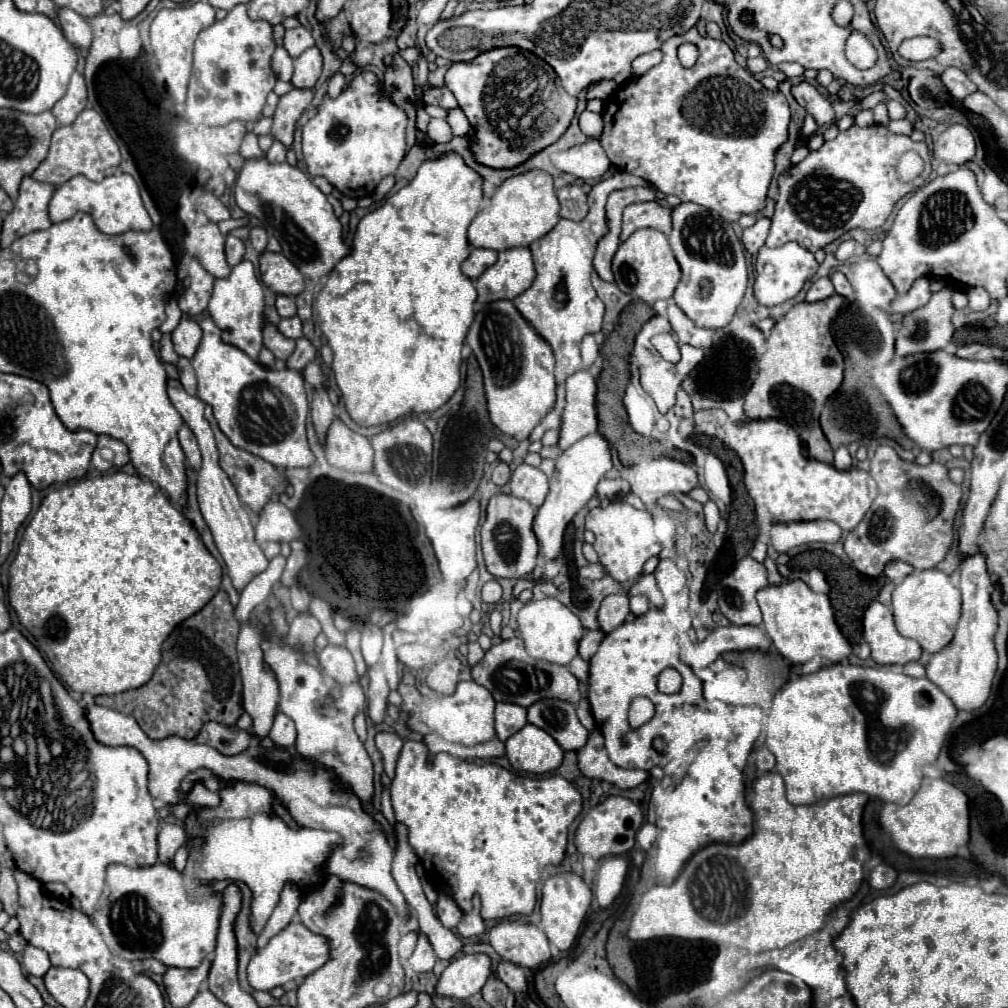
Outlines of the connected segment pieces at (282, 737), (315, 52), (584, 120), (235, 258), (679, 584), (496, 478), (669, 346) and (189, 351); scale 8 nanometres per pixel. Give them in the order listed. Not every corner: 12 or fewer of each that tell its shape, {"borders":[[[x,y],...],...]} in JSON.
{"borders":[[[276,714],[270,740],[276,746],[296,742],[294,722]],[[308,48],[294,62],[294,88],[314,88],[322,72],[320,50]],[[580,114],[580,128],[588,138],[602,134],[600,114]],[[226,238],[226,260],[232,268],[244,260],[244,242]],[[674,562],[656,568],[658,588],[664,596],[688,586],[686,574]],[[498,462],[492,482],[502,486],[510,480],[510,468],[506,462]],[[670,334],[652,338],[654,348],[668,360],[678,362],[678,342]],[[182,318],[172,332],[178,356],[192,358],[202,340],[202,328]]]}

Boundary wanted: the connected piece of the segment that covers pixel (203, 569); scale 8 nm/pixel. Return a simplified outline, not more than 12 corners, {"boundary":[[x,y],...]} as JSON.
{"boundary":[[60,486],[9,605],[70,690],[152,678],[222,568],[158,486]]}

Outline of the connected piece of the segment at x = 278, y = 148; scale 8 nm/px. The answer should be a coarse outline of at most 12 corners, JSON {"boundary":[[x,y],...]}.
{"boundary":[[274,140],[266,152],[270,162],[284,162],[286,148]]}

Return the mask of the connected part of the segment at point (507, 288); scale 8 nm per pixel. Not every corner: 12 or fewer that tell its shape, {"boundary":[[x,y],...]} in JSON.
{"boundary":[[528,248],[498,252],[476,280],[478,302],[514,300],[536,278]]}

